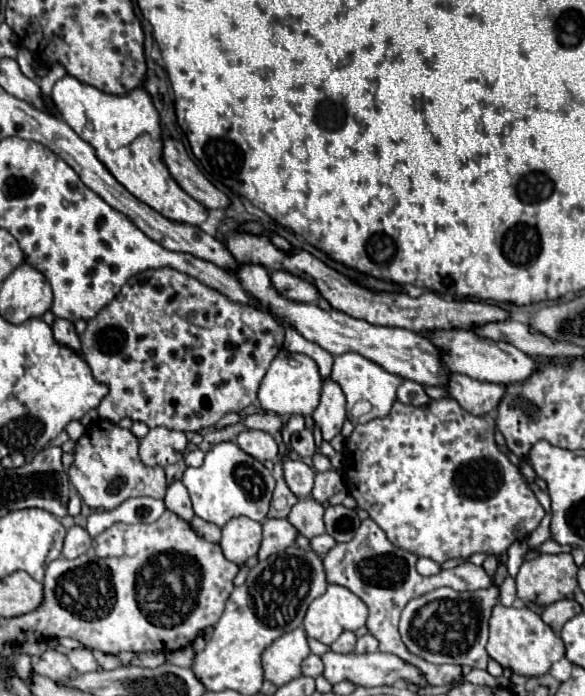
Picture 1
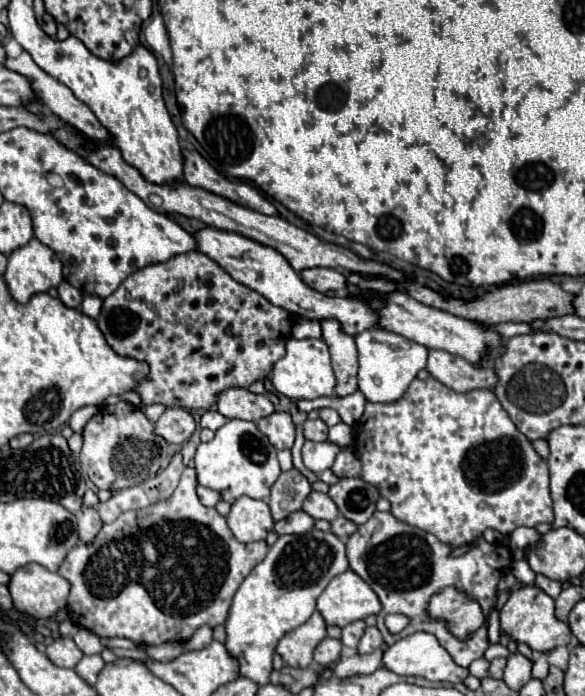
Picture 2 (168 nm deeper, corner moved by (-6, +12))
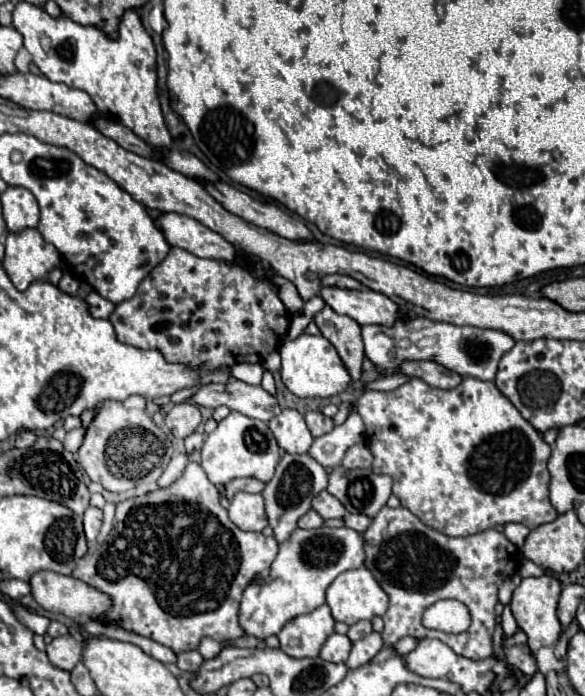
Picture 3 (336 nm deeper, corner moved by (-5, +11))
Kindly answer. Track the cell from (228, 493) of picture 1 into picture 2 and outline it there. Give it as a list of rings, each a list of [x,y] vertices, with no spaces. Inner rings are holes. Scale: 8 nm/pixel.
[[[233,418],[227,424],[223,424],[215,432],[213,440],[199,444],[195,454],[195,470],[201,486],[221,492],[223,498],[229,502],[237,500],[243,494],[267,500],[271,484],[281,474],[275,446],[267,440],[267,436],[257,428],[255,422],[239,418]]]

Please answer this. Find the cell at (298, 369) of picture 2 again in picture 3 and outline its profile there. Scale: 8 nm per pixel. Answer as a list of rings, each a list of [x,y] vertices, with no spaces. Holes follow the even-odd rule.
[[[300,335],[298,339],[284,341],[280,347],[280,357],[282,357],[282,367],[280,375],[290,393],[296,397],[332,397],[344,391],[350,383],[350,375],[346,367],[342,365],[336,349],[328,339],[322,335]]]

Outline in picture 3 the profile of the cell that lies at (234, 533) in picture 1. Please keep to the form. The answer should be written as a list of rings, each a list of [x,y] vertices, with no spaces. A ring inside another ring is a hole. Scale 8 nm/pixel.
[[[236,493],[230,503],[228,515],[230,515],[230,521],[242,531],[262,531],[268,525],[262,495]]]

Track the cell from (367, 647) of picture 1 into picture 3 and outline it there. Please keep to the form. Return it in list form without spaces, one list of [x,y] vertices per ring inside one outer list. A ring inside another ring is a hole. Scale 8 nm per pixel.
[[[372,631],[370,635],[366,635],[364,639],[360,639],[352,645],[352,651],[350,651],[350,657],[348,657],[346,665],[348,667],[360,667],[360,665],[368,663],[382,647],[384,647],[384,643],[382,643],[380,633]]]

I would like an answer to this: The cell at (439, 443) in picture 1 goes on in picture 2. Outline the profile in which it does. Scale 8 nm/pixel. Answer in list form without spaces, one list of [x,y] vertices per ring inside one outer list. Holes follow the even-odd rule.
[[[427,378],[427,380],[413,380],[411,382],[411,386],[407,388],[407,392],[399,398],[399,400],[395,400],[395,402],[385,402],[385,404],[381,404],[381,402],[367,402],[365,404],[365,414],[361,416],[361,418],[367,418],[365,422],[363,422],[363,426],[361,426],[361,420],[359,420],[359,426],[357,426],[357,434],[355,434],[355,448],[359,450],[359,458],[361,458],[361,462],[363,462],[363,470],[361,470],[361,478],[363,480],[367,480],[369,484],[375,484],[379,490],[381,490],[381,496],[383,498],[387,498],[389,502],[391,502],[391,514],[395,516],[395,518],[399,518],[399,520],[403,520],[403,522],[407,522],[407,524],[411,524],[411,526],[417,526],[417,528],[423,528],[425,532],[431,532],[431,534],[435,534],[441,542],[445,542],[445,544],[451,544],[451,546],[463,546],[463,544],[467,544],[467,542],[471,542],[471,540],[475,540],[475,538],[479,538],[487,528],[493,528],[493,530],[499,530],[499,532],[503,532],[503,534],[511,534],[515,528],[519,528],[519,526],[535,526],[535,524],[539,524],[539,522],[547,522],[547,524],[551,524],[553,522],[553,504],[551,504],[551,494],[549,494],[549,474],[547,474],[547,462],[535,452],[535,448],[533,448],[533,444],[531,444],[531,440],[525,436],[525,434],[521,434],[519,430],[517,430],[517,426],[513,424],[513,420],[509,418],[509,414],[503,410],[503,406],[499,404],[499,400],[497,400],[497,396],[493,394],[493,390],[489,390],[489,388],[475,388],[475,390],[469,390],[469,392],[463,392],[463,394],[459,394],[459,392],[455,392],[455,390],[451,390],[451,388],[447,388],[445,384],[441,384],[439,380],[435,380],[435,378]]]

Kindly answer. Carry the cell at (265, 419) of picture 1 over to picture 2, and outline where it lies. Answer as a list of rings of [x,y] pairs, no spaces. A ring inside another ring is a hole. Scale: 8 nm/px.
[[[227,388],[217,396],[217,410],[227,418],[241,418],[259,422],[275,412],[271,400],[265,394],[253,394],[247,388]]]

